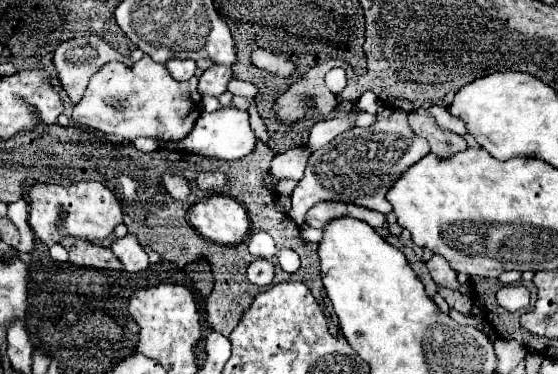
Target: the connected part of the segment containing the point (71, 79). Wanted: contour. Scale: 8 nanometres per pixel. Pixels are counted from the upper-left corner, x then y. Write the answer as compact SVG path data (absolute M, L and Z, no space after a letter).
M83 36L67 40L59 44L53 52L53 66L57 70L63 90L67 92L73 104L81 100L93 72L97 72L103 64L111 60L119 60L127 66L133 64L125 56L117 54L99 36Z

